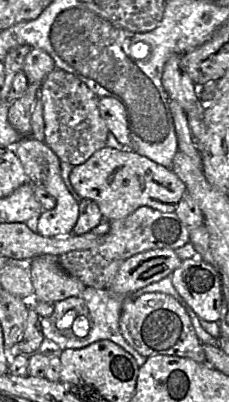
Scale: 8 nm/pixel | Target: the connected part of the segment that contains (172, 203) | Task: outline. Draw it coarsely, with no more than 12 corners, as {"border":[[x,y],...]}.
{"border":[[105,146],[70,181],[104,221],[175,212],[187,192],[168,167]]}

